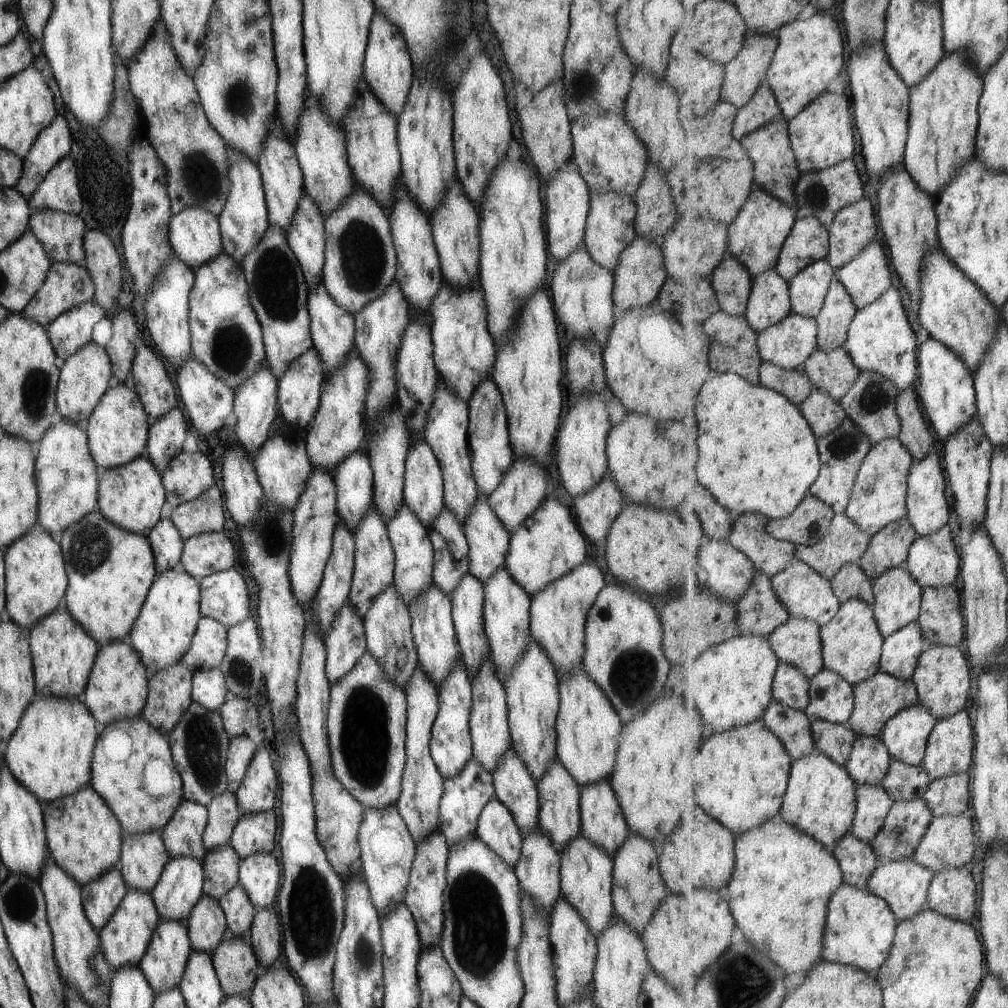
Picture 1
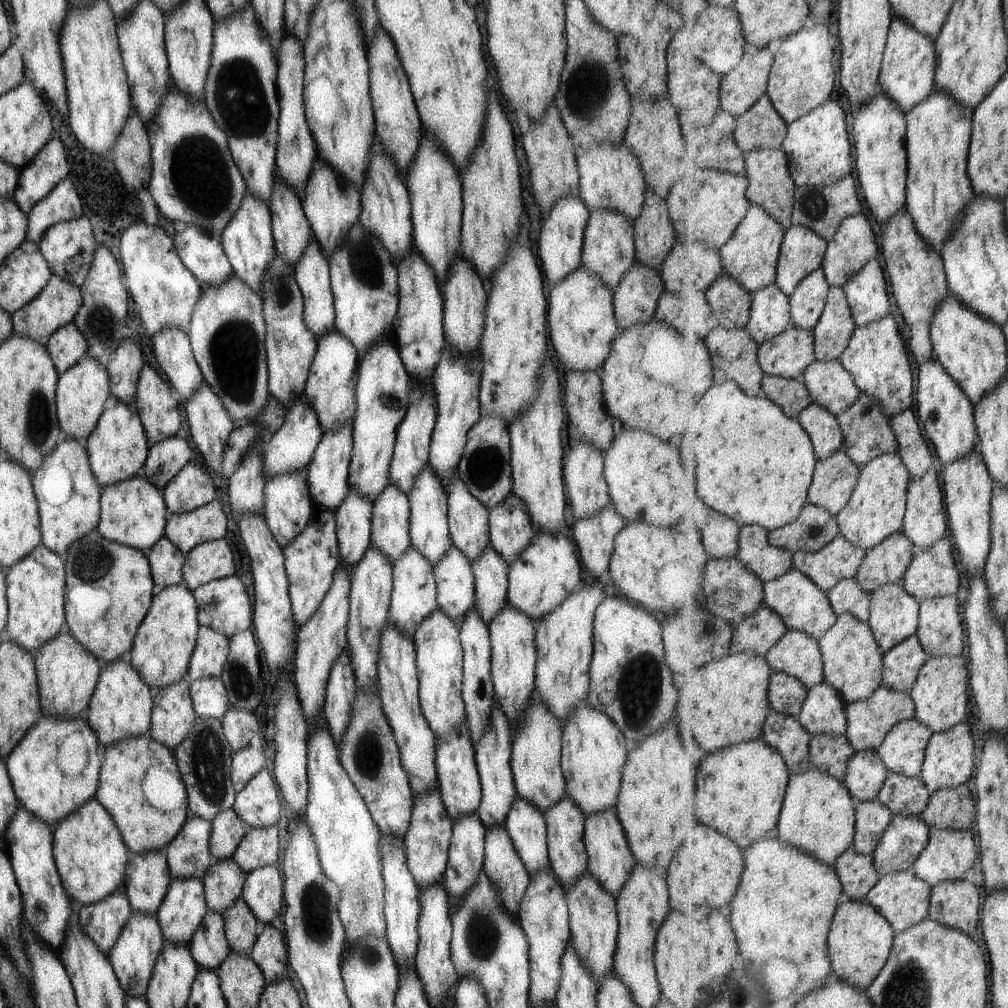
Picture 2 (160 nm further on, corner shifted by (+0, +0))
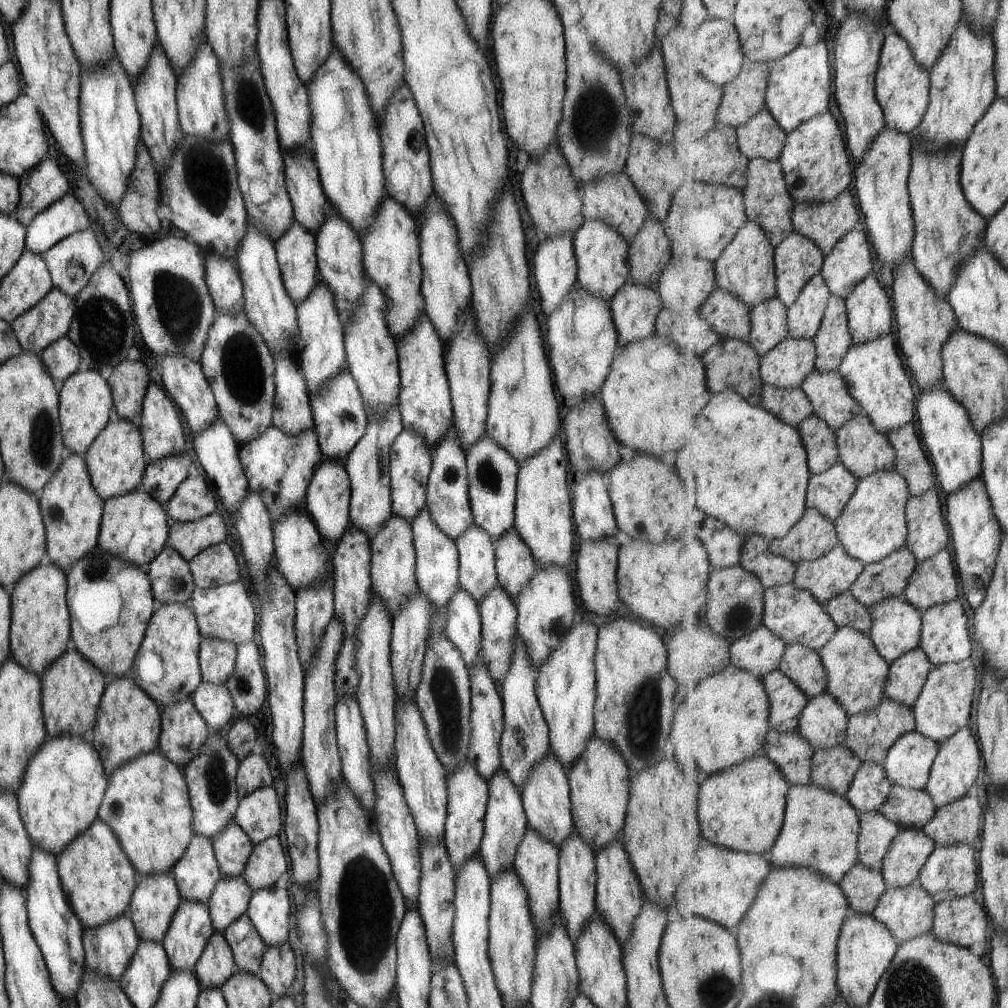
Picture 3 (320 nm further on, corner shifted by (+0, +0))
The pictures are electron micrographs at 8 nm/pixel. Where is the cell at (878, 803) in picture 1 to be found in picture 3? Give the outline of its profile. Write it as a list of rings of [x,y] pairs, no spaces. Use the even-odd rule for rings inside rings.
[[[882,812],[863,813],[859,816],[862,822],[858,842],[860,862],[866,867],[881,871],[883,859],[890,851],[901,826]]]

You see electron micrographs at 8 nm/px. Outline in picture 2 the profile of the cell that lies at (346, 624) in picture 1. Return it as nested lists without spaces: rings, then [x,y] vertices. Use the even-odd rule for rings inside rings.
[[[346,646],[337,655],[331,668],[326,682],[322,714],[337,749],[348,727],[351,718],[351,702],[357,690]]]

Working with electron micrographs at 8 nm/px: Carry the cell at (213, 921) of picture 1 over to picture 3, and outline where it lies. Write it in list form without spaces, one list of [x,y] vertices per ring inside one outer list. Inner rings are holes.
[[[214,931],[207,939],[205,948],[194,966],[198,987],[200,990],[219,989],[238,970],[222,932]]]

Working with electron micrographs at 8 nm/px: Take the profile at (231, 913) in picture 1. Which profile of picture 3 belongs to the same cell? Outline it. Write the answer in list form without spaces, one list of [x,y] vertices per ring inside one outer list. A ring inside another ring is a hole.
[[[243,913],[237,917],[222,930],[222,935],[239,970],[257,976],[267,946],[260,939],[248,916]]]

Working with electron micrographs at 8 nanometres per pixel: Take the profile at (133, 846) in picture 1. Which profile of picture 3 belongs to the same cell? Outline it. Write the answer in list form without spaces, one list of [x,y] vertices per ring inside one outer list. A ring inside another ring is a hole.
[[[170,872],[150,873],[137,877],[136,887],[131,893],[127,914],[132,920],[138,938],[153,943],[161,943],[180,899],[176,882]]]

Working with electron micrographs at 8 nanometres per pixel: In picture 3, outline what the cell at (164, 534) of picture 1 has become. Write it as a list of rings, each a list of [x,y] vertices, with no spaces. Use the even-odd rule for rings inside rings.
[[[167,545],[150,560],[145,573],[157,605],[185,604],[195,588],[188,562]]]

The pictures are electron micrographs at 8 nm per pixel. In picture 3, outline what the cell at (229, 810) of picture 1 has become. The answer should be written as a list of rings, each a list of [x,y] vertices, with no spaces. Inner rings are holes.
[[[231,821],[211,838],[211,842],[222,876],[241,875],[253,845],[243,830]]]

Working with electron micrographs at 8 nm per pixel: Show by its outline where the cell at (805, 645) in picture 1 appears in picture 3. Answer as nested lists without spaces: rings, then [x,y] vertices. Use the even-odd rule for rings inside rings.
[[[787,642],[786,655],[779,669],[791,677],[791,680],[794,680],[810,699],[828,690],[826,666],[820,652],[799,642]]]

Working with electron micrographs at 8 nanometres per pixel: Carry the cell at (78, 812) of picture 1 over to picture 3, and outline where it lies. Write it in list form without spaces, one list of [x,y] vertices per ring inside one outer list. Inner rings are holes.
[[[96,818],[79,833],[57,856],[56,867],[66,901],[83,928],[100,927],[127,912],[138,875],[103,821]]]

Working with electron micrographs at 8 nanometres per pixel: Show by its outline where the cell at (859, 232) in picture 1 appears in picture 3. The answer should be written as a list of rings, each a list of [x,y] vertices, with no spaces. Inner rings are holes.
[[[851,231],[845,235],[834,248],[834,251],[826,256],[822,275],[826,277],[830,293],[847,300],[848,296],[855,290],[859,283],[862,283],[873,272],[873,254],[867,236],[863,231]]]

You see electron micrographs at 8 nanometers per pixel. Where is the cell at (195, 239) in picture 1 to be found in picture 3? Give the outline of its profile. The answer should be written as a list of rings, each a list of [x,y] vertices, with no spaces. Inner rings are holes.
[[[200,248],[204,256],[204,281],[208,288],[209,296],[212,298],[214,307],[221,309],[225,313],[237,313],[244,307],[244,298],[242,293],[242,284],[235,268],[234,261],[207,253]]]

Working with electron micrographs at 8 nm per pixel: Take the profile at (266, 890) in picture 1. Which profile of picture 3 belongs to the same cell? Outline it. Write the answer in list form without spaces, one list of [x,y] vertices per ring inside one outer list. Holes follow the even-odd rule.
[[[282,883],[252,891],[245,914],[267,947],[287,941],[291,902]]]

